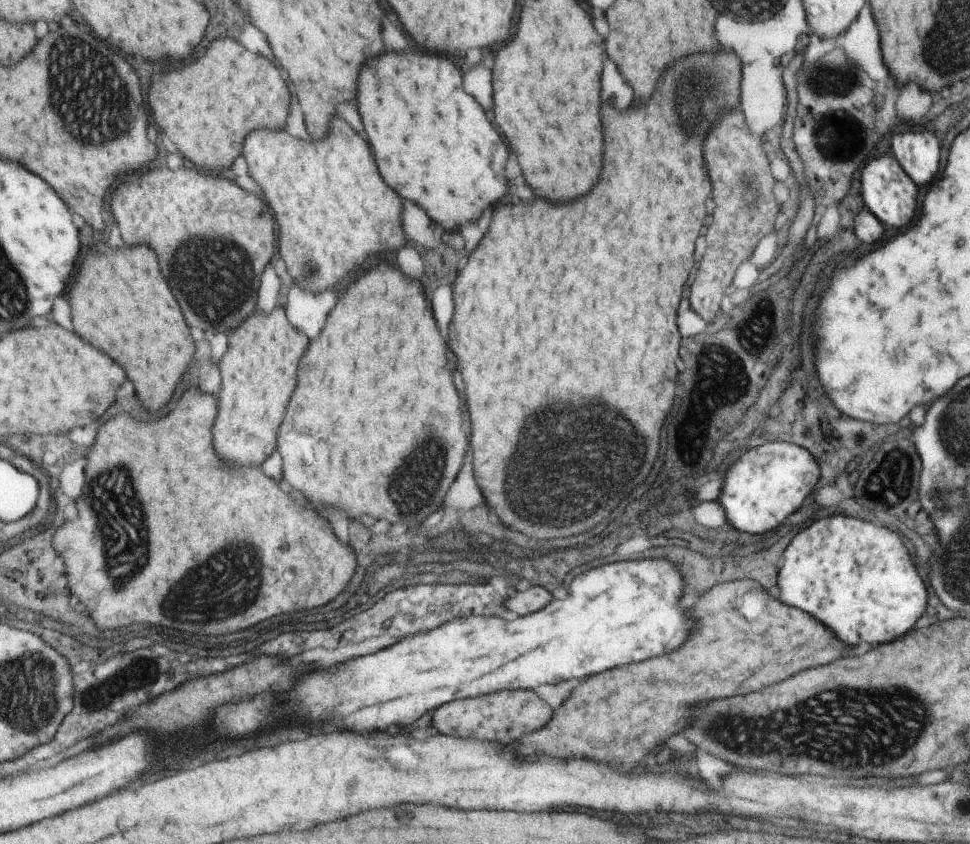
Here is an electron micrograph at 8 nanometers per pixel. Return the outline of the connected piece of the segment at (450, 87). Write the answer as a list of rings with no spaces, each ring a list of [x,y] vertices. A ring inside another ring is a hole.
[[[386,54],[372,60],[368,72],[364,72],[364,84],[360,84],[360,116],[384,180],[388,180],[402,198],[422,206],[430,220],[444,230],[452,232],[462,224],[480,220],[482,212],[508,192],[504,176],[508,162],[506,144],[488,122],[480,104],[464,92],[460,70],[456,72],[456,66],[448,58],[430,54]]]

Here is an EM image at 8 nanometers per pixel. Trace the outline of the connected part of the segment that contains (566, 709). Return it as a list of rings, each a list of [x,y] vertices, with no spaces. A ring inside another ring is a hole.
[[[754,579],[714,585],[688,608],[688,614],[696,618],[696,626],[684,646],[664,656],[586,678],[570,692],[562,710],[554,712],[548,728],[522,736],[512,744],[516,752],[526,758],[552,756],[562,760],[590,758],[594,752],[590,760],[598,756],[598,762],[608,762],[608,766],[616,764],[616,770],[628,772],[644,760],[646,752],[660,752],[664,738],[684,730],[698,704],[758,692],[782,682],[794,672],[832,662],[846,650],[842,642],[826,642],[830,634],[824,628],[816,626],[796,608],[784,606],[782,601],[769,596]],[[796,652],[798,656],[794,656]]]

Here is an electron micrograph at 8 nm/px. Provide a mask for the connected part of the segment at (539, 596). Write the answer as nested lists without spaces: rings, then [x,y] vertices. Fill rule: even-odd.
[[[540,585],[524,586],[511,591],[506,597],[505,606],[508,610],[516,612],[518,616],[523,617],[539,611],[555,600],[548,589]]]

